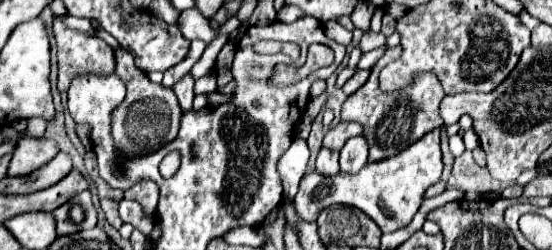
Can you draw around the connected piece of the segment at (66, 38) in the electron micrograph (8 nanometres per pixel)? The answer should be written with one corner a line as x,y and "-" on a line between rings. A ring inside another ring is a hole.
54,19
52,31
58,45
58,91
68,91
70,81
80,75
110,75
114,51
100,37
68,29

